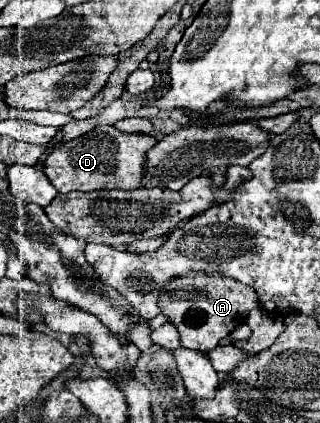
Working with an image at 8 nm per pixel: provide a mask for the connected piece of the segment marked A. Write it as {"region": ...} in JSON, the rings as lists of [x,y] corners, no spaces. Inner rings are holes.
{"region":[[[183,275],[177,277],[169,283],[165,283],[165,293],[161,295],[161,313],[169,317],[169,321],[179,329],[181,333],[181,345],[189,349],[199,349],[199,351],[211,351],[217,347],[217,343],[227,337],[233,329],[237,329],[249,315],[251,309],[259,305],[257,293],[251,287],[245,287],[243,283],[237,283],[229,277],[223,275]]]}

